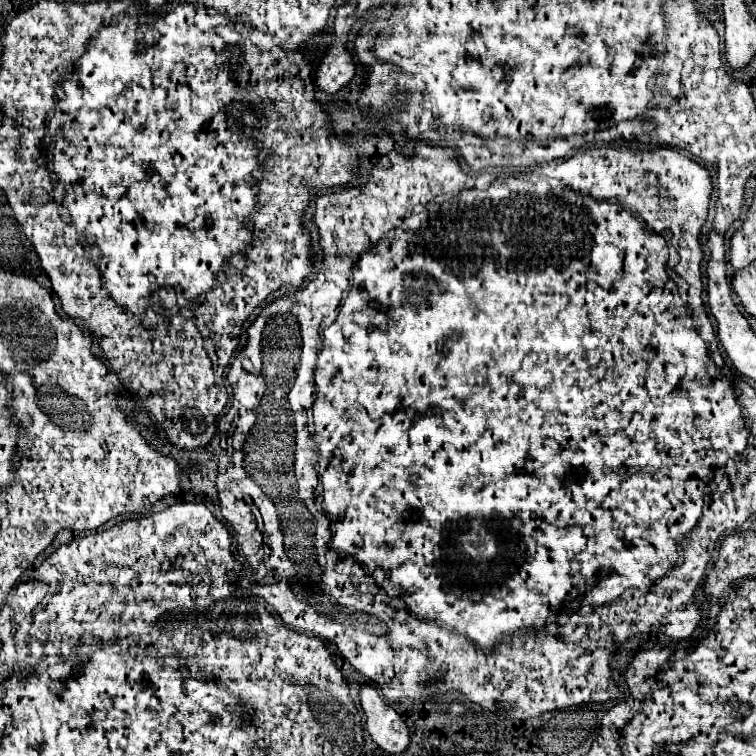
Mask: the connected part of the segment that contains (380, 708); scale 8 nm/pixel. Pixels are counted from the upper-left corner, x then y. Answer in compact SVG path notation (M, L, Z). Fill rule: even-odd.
M360 684L360 706L372 740L388 754L404 752L408 746L408 728L402 716L380 696L374 684Z

